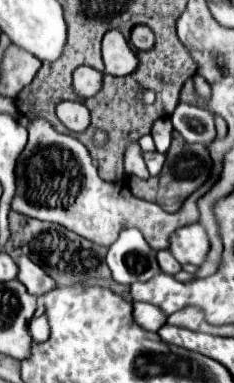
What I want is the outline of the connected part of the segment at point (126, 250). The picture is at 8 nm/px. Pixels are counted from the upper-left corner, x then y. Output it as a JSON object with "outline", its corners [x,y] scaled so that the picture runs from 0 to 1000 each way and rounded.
{"outline":[[[534,598],[466,645],[457,692],[500,739],[560,744],[577,734],[637,734],[688,713],[662,666],[671,655],[637,650],[594,598]]]}

